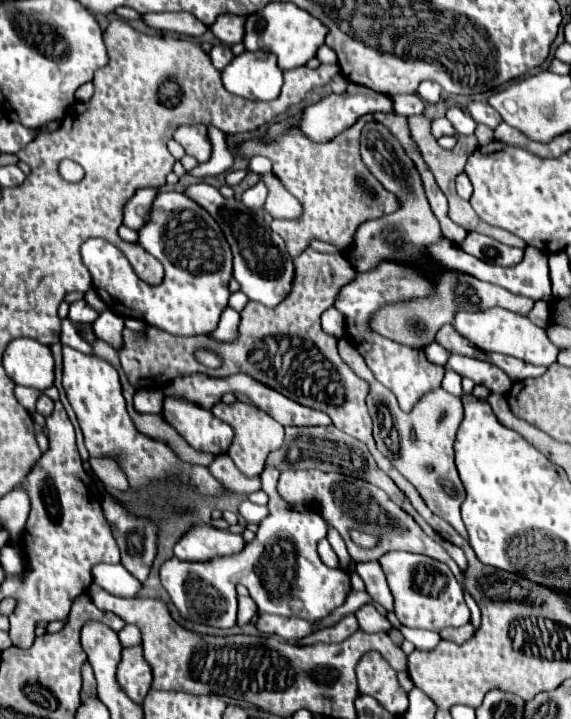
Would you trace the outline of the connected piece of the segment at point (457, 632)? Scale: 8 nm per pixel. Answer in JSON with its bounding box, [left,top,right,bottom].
[438,623,474,643]

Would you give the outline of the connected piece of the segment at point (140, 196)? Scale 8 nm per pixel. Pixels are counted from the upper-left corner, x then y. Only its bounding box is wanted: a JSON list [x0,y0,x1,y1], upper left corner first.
[124,187,158,229]

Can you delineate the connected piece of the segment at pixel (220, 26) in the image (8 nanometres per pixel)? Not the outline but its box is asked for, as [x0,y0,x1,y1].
[210,15,246,45]

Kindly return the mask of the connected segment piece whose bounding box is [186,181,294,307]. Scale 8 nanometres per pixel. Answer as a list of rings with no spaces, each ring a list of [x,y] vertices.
[[[200,181],[196,185],[190,185],[186,189],[186,195],[208,213],[212,213],[222,227],[226,241],[232,247],[234,279],[242,285],[242,293],[246,293],[250,301],[258,301],[268,307],[276,307],[278,303],[282,303],[292,291],[294,283],[294,259],[288,255],[282,237],[268,227],[260,213],[244,207],[244,203],[238,199],[224,199],[218,189],[208,183]]]

